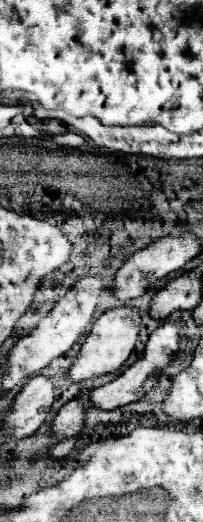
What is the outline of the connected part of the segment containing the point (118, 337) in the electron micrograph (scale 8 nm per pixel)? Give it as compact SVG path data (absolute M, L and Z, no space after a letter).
M116 307L112 311L106 311L86 335L76 361L66 371L66 379L70 383L82 383L82 381L104 377L118 371L134 351L134 345L138 339L138 325L140 325L140 315L132 307Z

